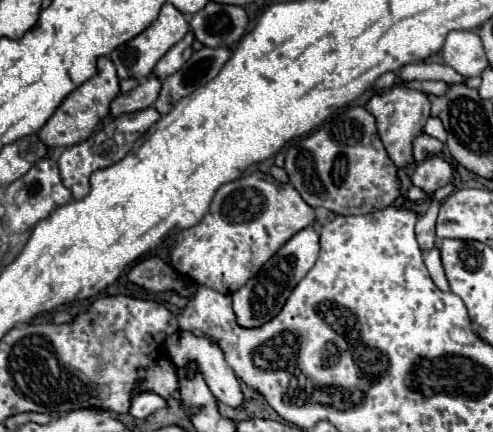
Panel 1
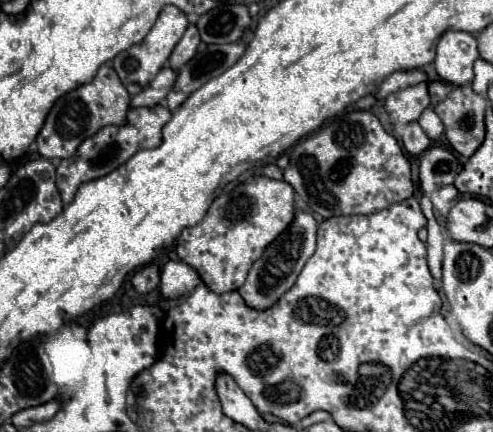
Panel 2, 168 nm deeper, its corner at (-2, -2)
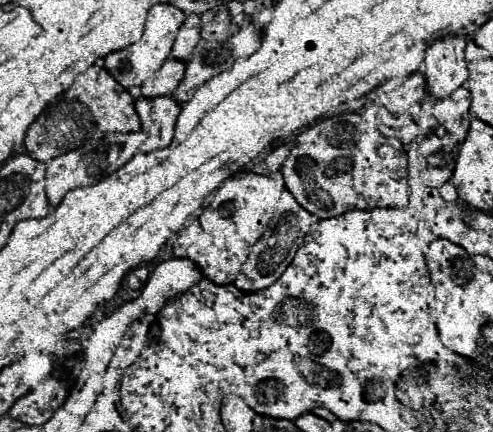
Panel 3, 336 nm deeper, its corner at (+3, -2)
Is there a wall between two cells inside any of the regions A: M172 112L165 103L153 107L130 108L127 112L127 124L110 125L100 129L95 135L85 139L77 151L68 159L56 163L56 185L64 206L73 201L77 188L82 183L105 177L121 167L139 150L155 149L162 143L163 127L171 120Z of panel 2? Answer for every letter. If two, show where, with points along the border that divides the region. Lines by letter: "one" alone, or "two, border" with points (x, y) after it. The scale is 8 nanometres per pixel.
A: one

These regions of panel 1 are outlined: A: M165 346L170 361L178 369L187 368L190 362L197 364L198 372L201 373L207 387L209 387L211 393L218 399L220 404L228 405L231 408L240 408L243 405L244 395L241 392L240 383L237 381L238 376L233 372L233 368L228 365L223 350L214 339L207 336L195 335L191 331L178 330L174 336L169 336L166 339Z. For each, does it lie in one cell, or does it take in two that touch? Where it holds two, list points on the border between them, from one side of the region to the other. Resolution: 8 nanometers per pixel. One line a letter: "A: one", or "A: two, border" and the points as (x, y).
A: one

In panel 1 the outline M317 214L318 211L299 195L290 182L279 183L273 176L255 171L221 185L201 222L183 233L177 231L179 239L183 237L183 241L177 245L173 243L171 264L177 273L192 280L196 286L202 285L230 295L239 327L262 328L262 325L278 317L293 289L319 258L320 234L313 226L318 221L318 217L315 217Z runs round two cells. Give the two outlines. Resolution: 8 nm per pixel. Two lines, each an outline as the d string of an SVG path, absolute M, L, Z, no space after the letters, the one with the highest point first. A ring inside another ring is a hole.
M255 171L235 179L228 181L217 189L209 206L208 213L201 219L201 222L190 227L187 231L179 234L179 239L183 237L183 241L179 241L177 245L173 243L171 247L171 264L177 273L185 278L189 278L196 284L203 287L209 287L214 291L219 291L224 295L230 295L241 289L247 281L255 277L259 270L291 239L295 233L299 233L306 227L313 226L318 214L309 203L299 195L299 192L293 185L288 183L279 183L273 176L267 175L261 171Z
M314 226L306 227L295 236L291 237L265 265L255 274L255 277L247 281L241 289L230 294L232 297L232 308L236 315L236 322L244 329L262 328L278 317L286 305L291 292L299 281L305 277L309 270L315 266L320 253L320 234Z

